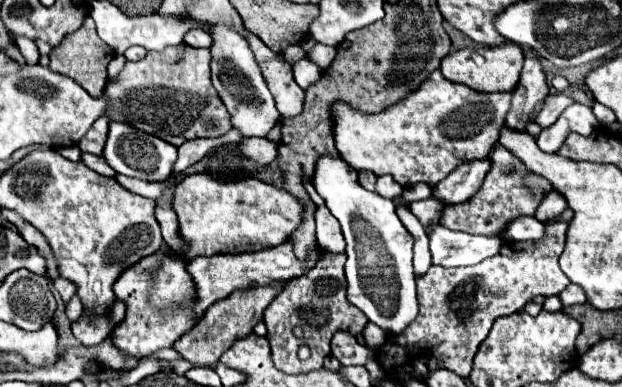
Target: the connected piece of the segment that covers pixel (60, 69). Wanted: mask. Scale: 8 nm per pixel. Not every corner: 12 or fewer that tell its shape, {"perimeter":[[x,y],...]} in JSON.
{"perimeter":[[91,17],[49,55],[55,73],[91,97],[107,85],[115,51]]}

